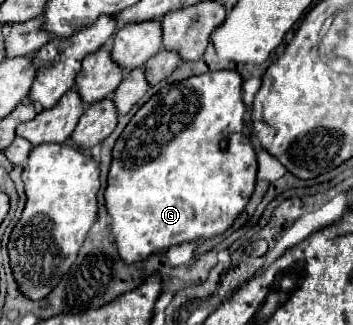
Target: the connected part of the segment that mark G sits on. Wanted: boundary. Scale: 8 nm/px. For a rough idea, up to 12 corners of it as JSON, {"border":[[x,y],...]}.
{"border":[[237,72],[165,84],[113,148],[125,264],[211,240],[257,180]]}

